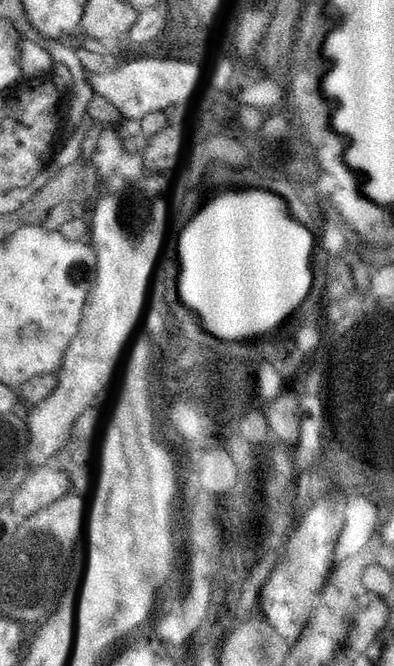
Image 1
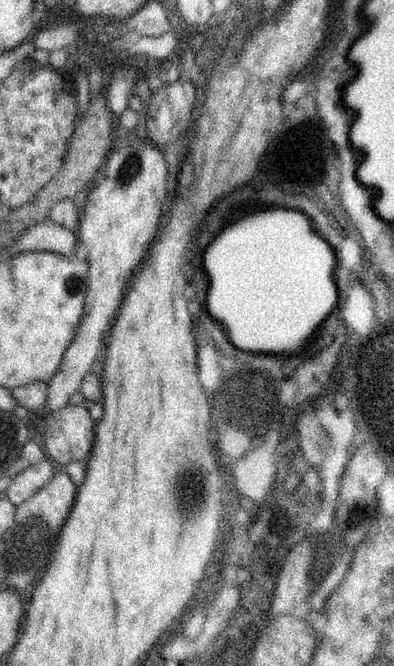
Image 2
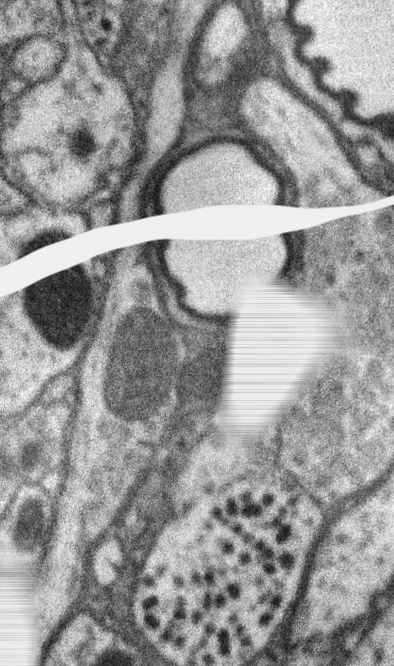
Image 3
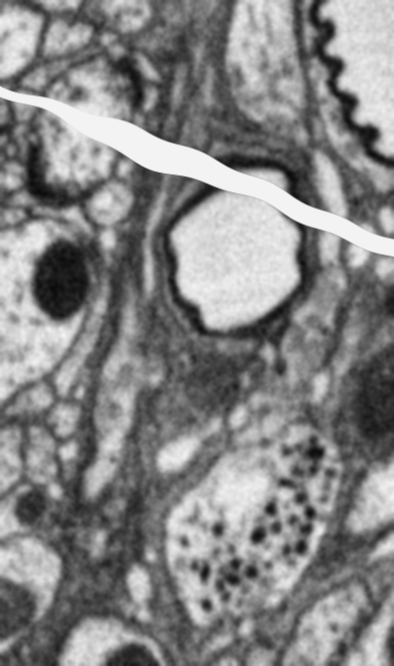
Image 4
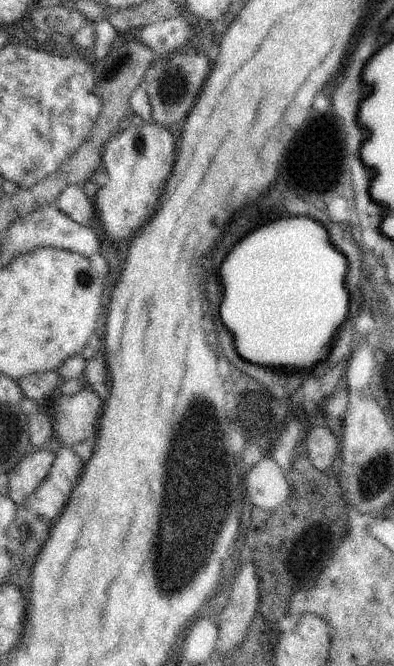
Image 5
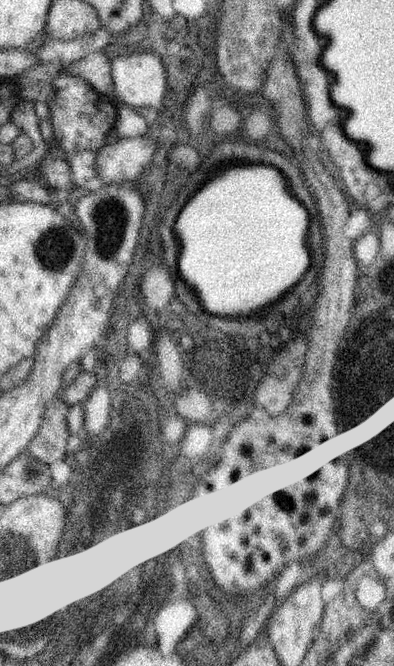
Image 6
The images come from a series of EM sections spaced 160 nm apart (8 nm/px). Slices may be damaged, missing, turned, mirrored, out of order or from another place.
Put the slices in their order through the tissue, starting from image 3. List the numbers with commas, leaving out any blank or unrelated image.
3, 4, 6, 1, 2, 5

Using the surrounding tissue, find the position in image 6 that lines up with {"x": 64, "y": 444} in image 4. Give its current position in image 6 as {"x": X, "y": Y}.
{"x": 66, "y": 418}

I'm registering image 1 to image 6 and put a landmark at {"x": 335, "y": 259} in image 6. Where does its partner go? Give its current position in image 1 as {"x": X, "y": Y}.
{"x": 327, "y": 272}

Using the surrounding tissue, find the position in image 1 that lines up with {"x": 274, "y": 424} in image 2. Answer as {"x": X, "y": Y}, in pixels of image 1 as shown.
{"x": 258, "y": 426}

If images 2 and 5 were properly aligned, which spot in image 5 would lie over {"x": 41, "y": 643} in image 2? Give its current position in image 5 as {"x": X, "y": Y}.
{"x": 35, "y": 651}

